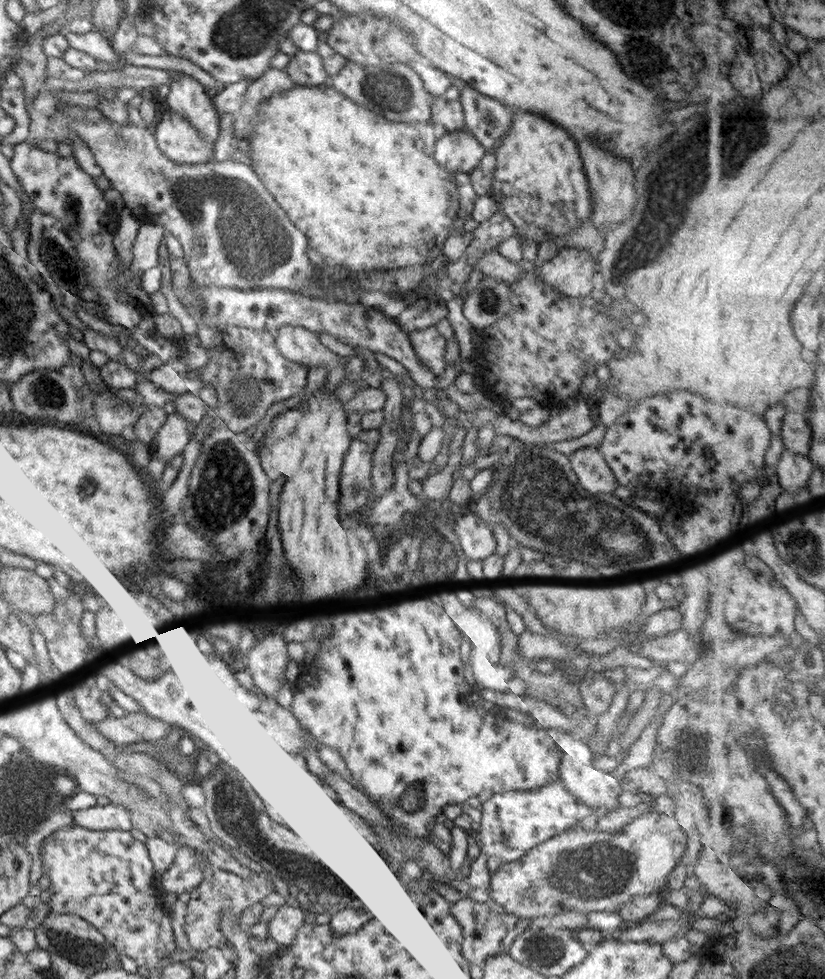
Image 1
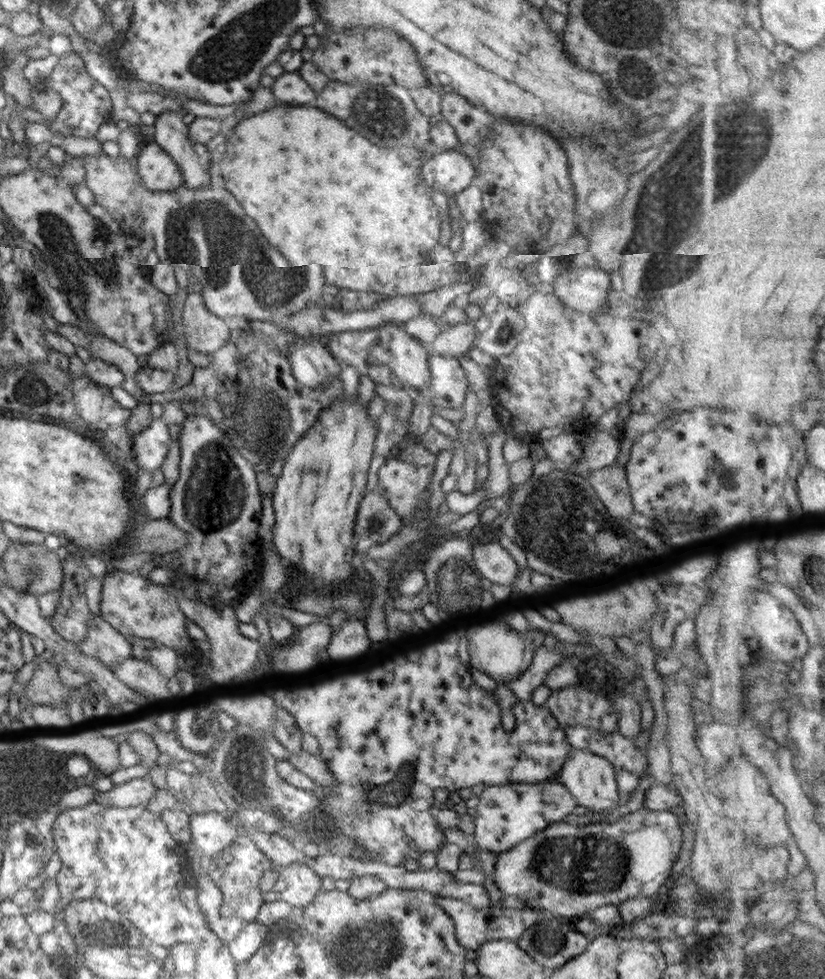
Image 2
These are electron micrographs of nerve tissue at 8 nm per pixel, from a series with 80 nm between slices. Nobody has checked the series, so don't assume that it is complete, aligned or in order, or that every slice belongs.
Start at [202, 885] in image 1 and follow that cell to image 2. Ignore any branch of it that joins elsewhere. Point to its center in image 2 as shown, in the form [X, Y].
[235, 872]

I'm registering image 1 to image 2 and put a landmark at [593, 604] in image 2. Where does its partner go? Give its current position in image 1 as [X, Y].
[574, 595]

